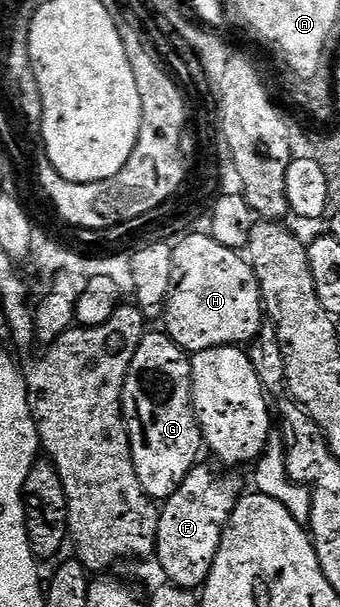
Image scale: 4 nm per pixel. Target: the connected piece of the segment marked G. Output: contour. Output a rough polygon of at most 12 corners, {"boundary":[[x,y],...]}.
{"boundary":[[149,332],[136,401],[141,485],[171,497],[197,466],[204,431],[189,354]]}

